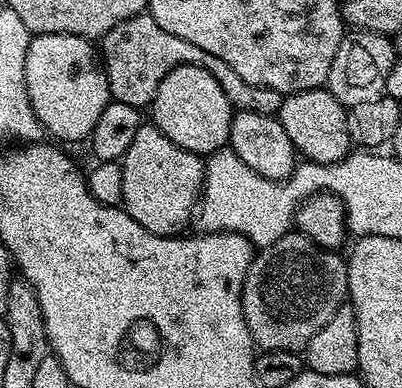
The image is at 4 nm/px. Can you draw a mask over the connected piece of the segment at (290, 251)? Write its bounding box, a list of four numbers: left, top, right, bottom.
[243,230,349,353]

